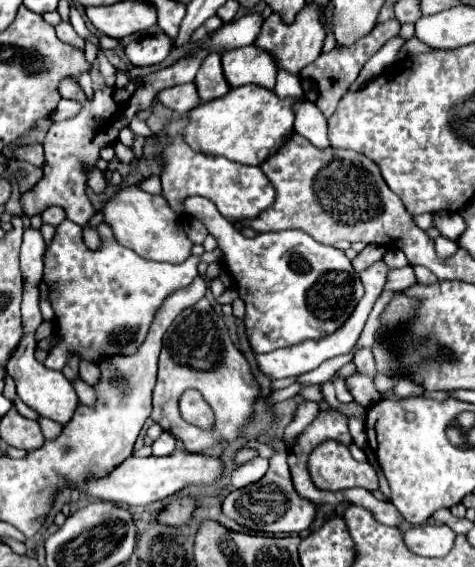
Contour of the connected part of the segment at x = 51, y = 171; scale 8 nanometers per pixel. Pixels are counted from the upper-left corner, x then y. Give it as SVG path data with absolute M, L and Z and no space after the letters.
M196 51L196 55L186 55L166 69L160 69L160 71L144 75L144 77L130 79L126 87L104 87L100 91L94 91L92 101L86 99L80 85L76 85L72 79L64 79L60 85L60 95L64 99L78 99L78 101L82 101L84 107L74 119L54 123L50 127L46 141L44 141L44 155L46 155L44 177L34 185L32 193L26 191L20 197L24 215L34 217L38 213L44 213L48 207L62 207L66 211L66 219L78 223L84 229L86 247L98 249L100 247L98 233L94 229L88 229L88 221L94 215L92 203L86 197L86 185L88 185L86 171L88 171L88 167L94 167L94 163L98 163L100 151L104 147L112 147L118 141L118 131L128 127L136 113L148 109L154 103L158 91L162 91L164 87L174 87L174 85L194 81L194 75L196 75L196 71L206 55L208 55L208 51Z

